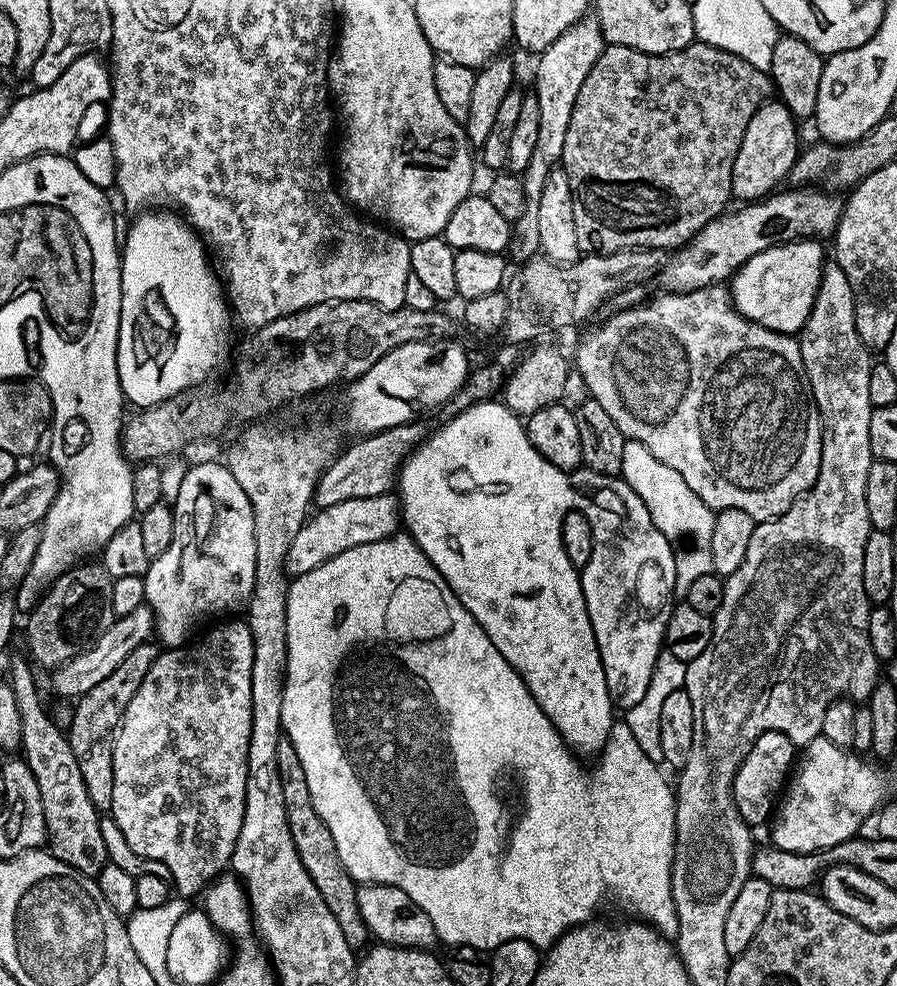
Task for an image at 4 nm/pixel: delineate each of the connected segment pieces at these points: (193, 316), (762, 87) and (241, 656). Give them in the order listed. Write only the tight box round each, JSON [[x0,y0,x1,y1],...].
[[118,210,234,406],[560,42,773,253],[110,618,254,898]]

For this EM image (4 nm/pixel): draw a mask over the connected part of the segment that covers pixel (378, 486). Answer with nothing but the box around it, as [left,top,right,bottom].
[314,422,426,509]

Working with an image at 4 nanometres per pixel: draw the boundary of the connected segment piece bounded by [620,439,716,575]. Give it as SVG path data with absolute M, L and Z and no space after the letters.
M625 439L622 446L620 476L628 483L630 490L634 490L638 494L638 498L642 498L642 502L646 502L646 510L650 510L650 518L654 518L654 526L658 526L658 530L662 530L662 534L666 534L666 538L672 543L673 548L681 553L696 552L694 574L703 575L713 572L710 543L711 535L714 534L716 512L710 506L706 506L706 502L702 502L702 498L698 498L698 494L694 494L694 490L690 490L690 486L686 486L682 474L678 474L678 470L673 470L671 466L666 466L666 462L658 462L658 458L654 458L654 454L650 454L650 450L646 450L646 446L642 446L642 442Z

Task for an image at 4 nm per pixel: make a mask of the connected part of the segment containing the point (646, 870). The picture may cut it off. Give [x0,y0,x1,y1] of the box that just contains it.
[282,534,678,950]

